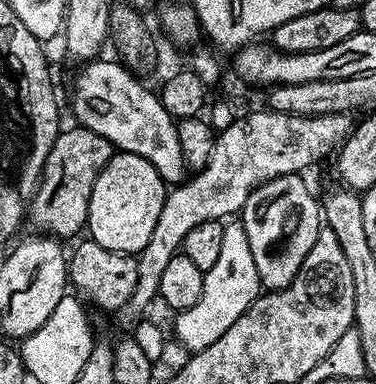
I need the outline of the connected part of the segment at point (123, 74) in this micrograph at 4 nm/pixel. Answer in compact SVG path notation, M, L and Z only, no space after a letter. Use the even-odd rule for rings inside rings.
M96 58L90 62L84 63L83 68L75 76L75 89L71 92L71 112L76 116L78 123L82 127L93 130L101 134L110 142L112 149L121 152L132 152L141 158L154 161L155 157L155 124L172 123L172 116L163 108L158 95L153 91L150 92L140 78L130 67L124 66L118 59L103 60Z

